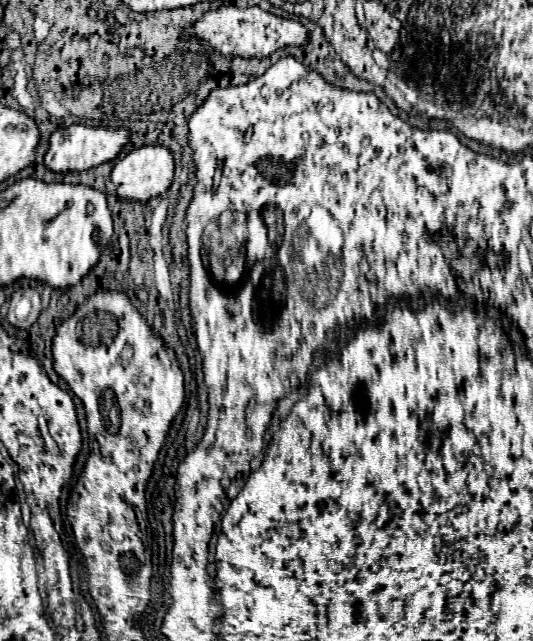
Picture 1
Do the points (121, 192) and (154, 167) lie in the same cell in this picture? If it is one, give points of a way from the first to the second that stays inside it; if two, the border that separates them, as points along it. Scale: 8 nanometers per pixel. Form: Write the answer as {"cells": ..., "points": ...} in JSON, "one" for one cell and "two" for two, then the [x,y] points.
{"cells":"one","points":[[136,177]]}

